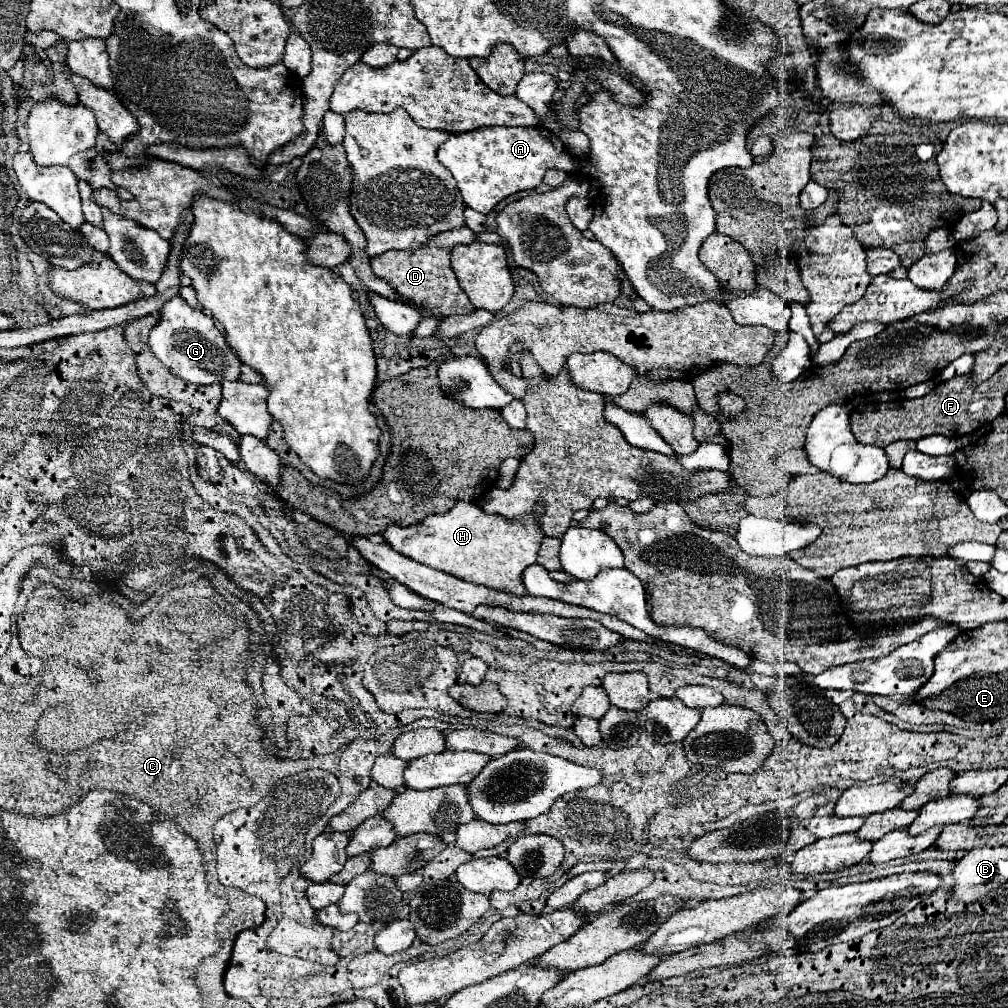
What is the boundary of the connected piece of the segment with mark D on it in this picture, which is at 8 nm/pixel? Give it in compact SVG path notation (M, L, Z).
M468 226L448 230L436 236L430 236L426 244L414 250L388 250L376 258L372 258L372 270L378 278L386 280L394 292L414 304L424 316L446 318L450 314L470 314L476 308L468 300L466 292L460 288L456 274L450 268L452 248L458 244L472 244L476 240L474 232Z

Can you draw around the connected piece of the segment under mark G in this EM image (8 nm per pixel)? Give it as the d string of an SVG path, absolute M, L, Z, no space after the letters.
M183 298L166 302L160 310L160 322L150 330L148 346L154 356L170 370L174 376L190 384L214 384L222 380L238 380L240 358L228 346L224 334L216 328L214 320L204 312L190 308Z

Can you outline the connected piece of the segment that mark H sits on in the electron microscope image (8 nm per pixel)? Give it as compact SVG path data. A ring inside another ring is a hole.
M458 500L450 512L428 516L418 524L388 526L382 536L390 548L420 564L512 596L526 594L522 572L536 562L536 552L544 538L536 522L530 518L510 520L500 514L486 514L476 504L464 500Z

